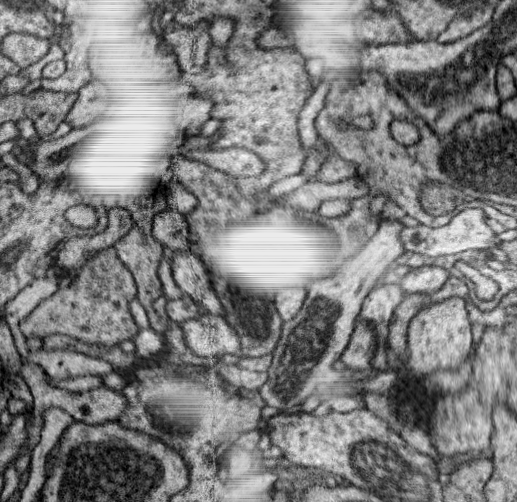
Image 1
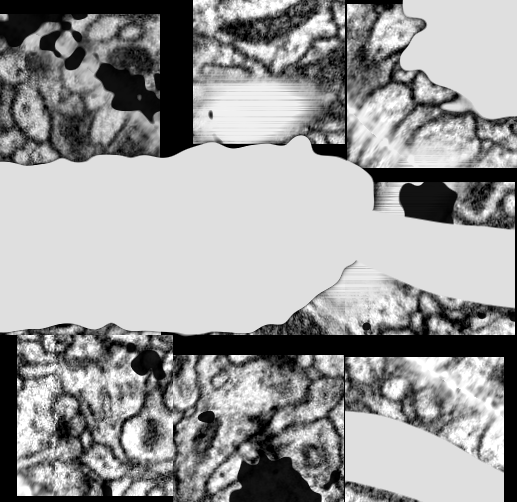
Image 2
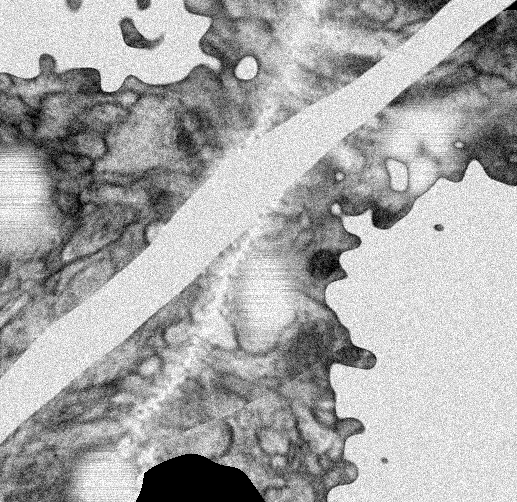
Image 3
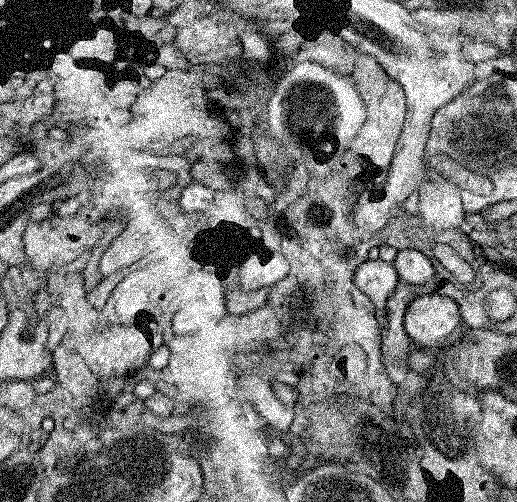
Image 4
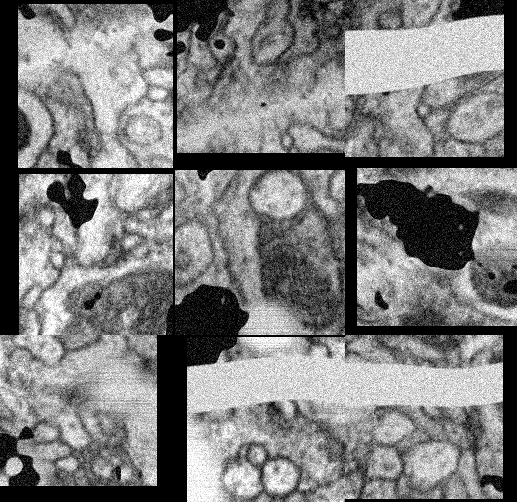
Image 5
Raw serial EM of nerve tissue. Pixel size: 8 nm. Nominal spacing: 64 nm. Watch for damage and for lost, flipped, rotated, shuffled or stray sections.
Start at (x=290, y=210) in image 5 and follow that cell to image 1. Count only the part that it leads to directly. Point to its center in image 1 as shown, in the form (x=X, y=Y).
(x=435, y=331)

